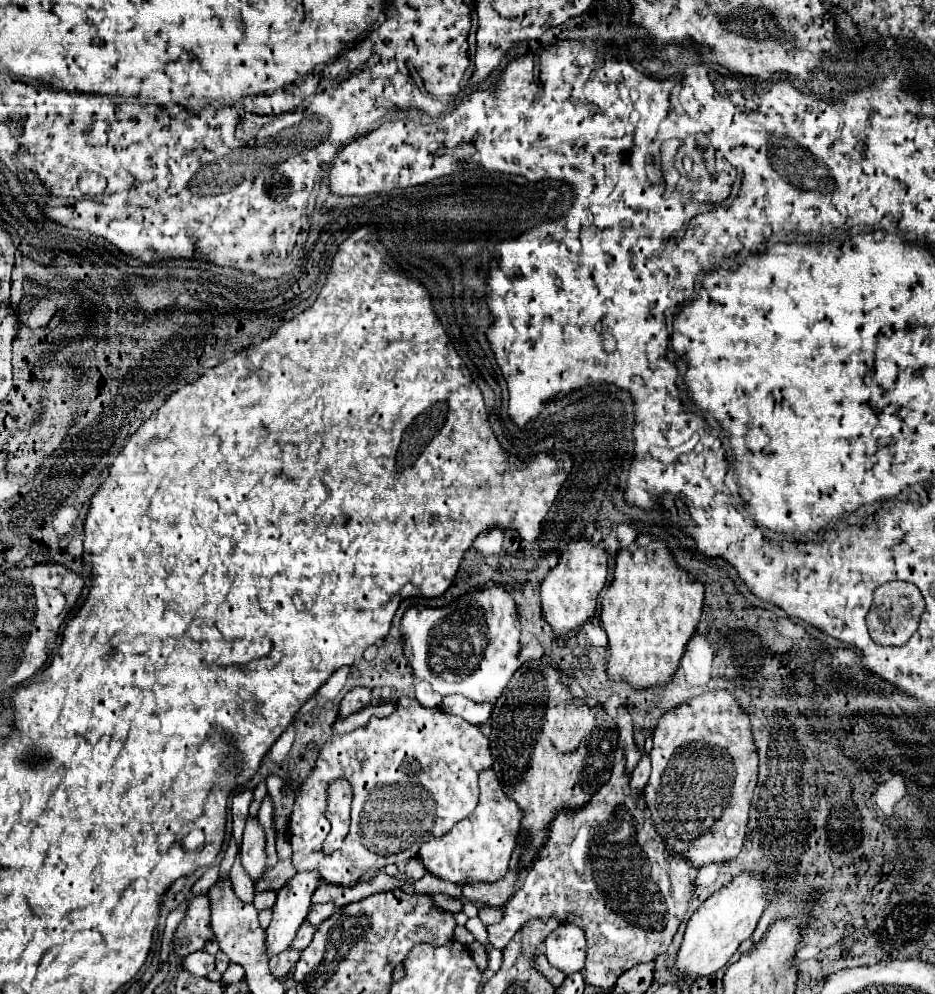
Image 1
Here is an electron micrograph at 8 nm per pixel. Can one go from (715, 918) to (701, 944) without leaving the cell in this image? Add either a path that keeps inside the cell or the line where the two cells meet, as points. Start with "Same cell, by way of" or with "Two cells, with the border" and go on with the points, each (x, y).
Same cell, by way of (706, 930)

